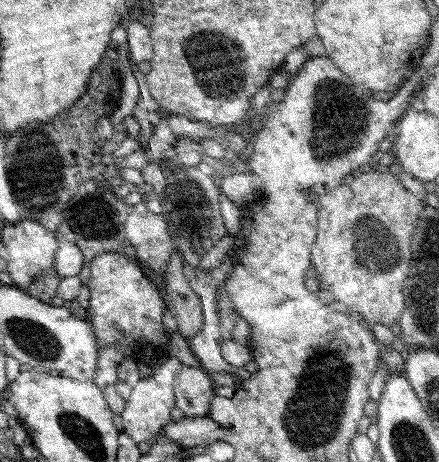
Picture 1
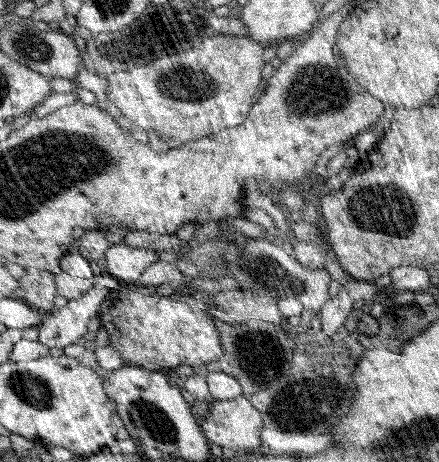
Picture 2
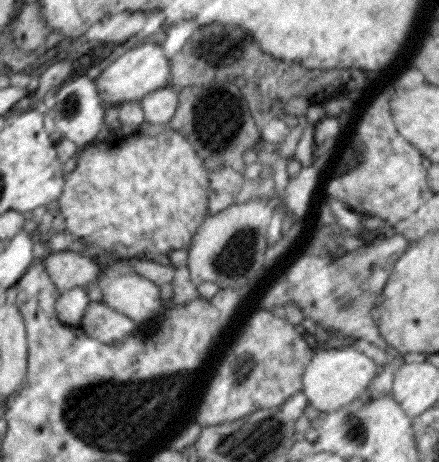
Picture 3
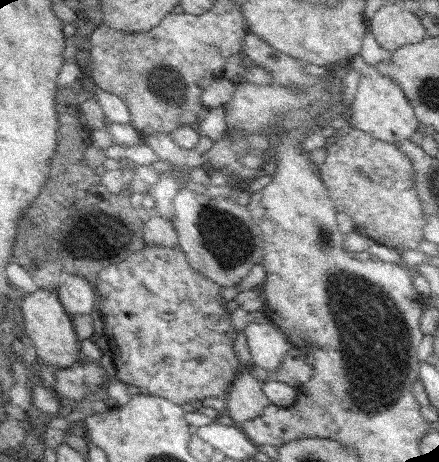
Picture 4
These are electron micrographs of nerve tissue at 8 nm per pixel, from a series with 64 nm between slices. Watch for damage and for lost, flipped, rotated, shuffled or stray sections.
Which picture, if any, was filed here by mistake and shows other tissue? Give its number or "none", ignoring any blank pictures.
none

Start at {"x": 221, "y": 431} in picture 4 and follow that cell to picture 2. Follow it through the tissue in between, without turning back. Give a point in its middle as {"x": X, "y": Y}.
{"x": 10, "y": 312}

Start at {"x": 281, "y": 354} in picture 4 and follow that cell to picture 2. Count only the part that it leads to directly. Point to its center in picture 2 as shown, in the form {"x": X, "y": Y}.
{"x": 121, "y": 263}

